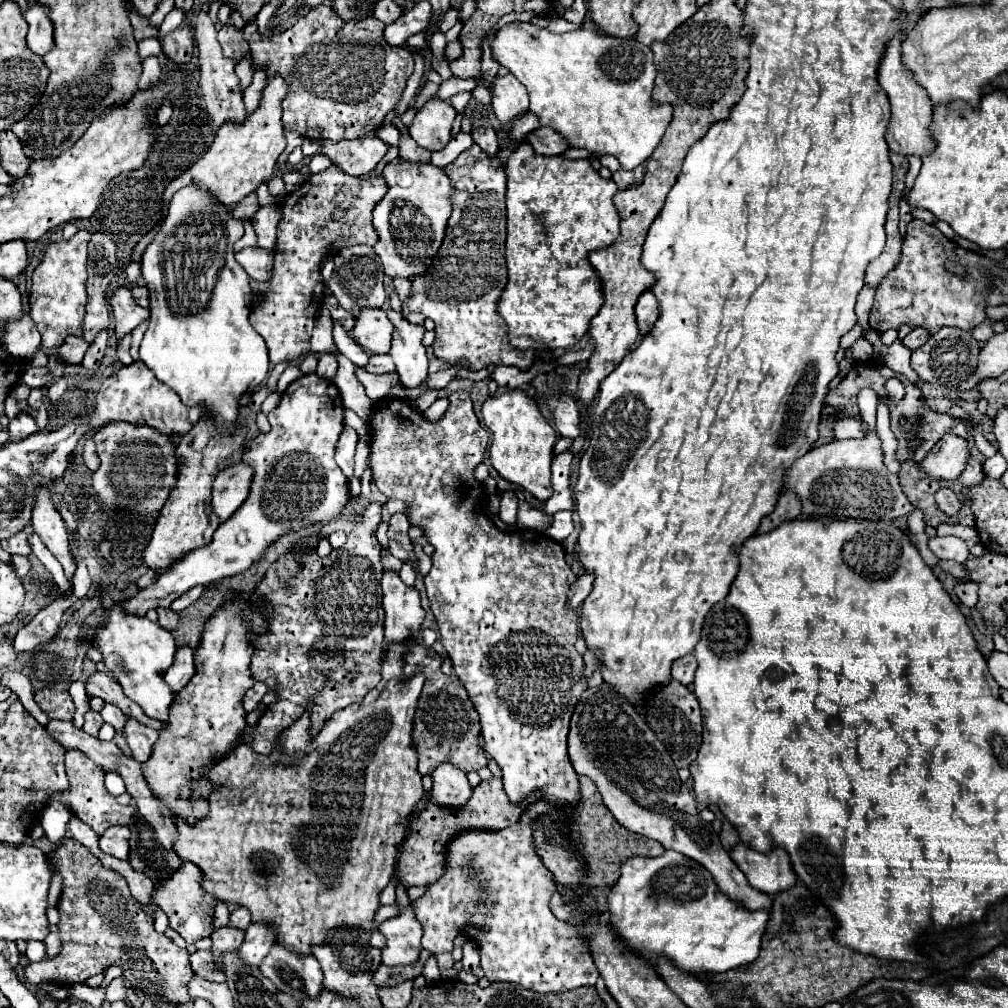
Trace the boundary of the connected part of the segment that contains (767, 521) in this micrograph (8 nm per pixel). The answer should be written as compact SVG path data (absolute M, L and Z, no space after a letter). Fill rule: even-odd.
M786 491L786 493L782 493L782 495L778 497L776 509L774 509L770 515L762 517L762 521L760 521L758 529L756 529L756 533L758 533L758 535L768 533L768 531L776 529L778 525L796 519L798 515L800 515L800 501L798 501L798 497L796 497L794 493Z

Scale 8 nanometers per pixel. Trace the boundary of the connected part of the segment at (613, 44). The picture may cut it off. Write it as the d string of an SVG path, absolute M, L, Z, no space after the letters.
M508 23L490 43L492 57L510 69L512 75L528 89L530 113L540 119L540 125L552 127L566 137L570 147L584 147L596 155L614 155L624 169L636 169L644 163L660 143L670 119L670 103L654 103L652 89L656 79L652 49L640 45L634 37L610 37L594 29L576 29L570 33L550 33L532 23Z

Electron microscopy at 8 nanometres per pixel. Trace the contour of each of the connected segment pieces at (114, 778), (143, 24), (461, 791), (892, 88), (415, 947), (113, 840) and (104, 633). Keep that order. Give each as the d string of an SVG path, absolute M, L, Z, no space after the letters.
M115 771L105 773L105 786L115 797L126 792L125 784L122 778Z
M132 11L130 21L132 21L132 27L134 27L134 37L136 37L136 41L146 39L146 37L156 37L156 35L158 35L158 31L154 31L154 29L150 27L148 19L138 17L138 13L134 13L134 11Z
M442 763L438 769L432 773L432 801L436 805L446 805L446 807L460 807L464 805L470 795L472 787L466 779L466 773L462 773L456 765Z
M900 35L892 37L890 45L886 47L882 65L878 69L878 81L880 81L882 89L888 93L888 99L892 105L892 119L890 119L890 127L886 131L886 143L892 153L900 153L904 157L914 155L914 157L922 159L922 157L928 157L930 153L934 153L934 149L936 149L936 141L930 133L932 103L926 97L926 91L910 77L910 73L900 63L900 43L902 43Z
M408 907L404 913L380 923L378 927L386 937L386 947L382 949L382 963L388 967L412 965L420 957L422 927Z
M116 825L104 831L100 837L100 849L106 855L118 857L118 859L128 859L128 841L130 841L130 829Z
M114 601L104 607L100 617L102 623L86 633L86 641L102 653L104 671L122 685L124 695L136 701L148 717L166 721L168 707L174 701L174 693L164 683L164 673L172 665L176 653L172 633L148 617L134 617L132 613L126 613L124 601Z

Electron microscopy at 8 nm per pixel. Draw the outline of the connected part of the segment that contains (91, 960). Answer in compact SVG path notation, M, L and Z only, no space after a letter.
M64 839L48 859L52 871L62 877L62 895L58 901L58 935L62 949L52 959L30 963L24 969L26 979L30 983L78 983L92 975L100 975L110 965L118 965L124 971L126 983L134 989L164 995L178 1005L186 1003L190 999L186 985L192 979L190 955L170 937L154 929L152 917L142 909L140 901L132 897L126 879L106 869L98 857L74 839Z

